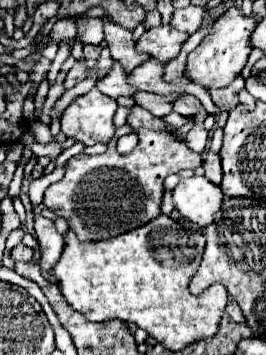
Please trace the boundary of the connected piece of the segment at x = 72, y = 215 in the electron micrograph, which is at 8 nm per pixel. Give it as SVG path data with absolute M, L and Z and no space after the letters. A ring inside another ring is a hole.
M123 125L109 141L109 149L103 155L81 153L69 159L65 177L47 187L43 205L57 217L67 219L69 229L73 229L77 239L111 239L153 221L161 213L161 197L165 191L163 179L183 169L197 169L199 165L201 155L191 151L185 141L177 139L173 133L149 133L149 129L133 131L129 125ZM129 133L137 133L139 143L129 155L119 155L115 149L117 139Z

